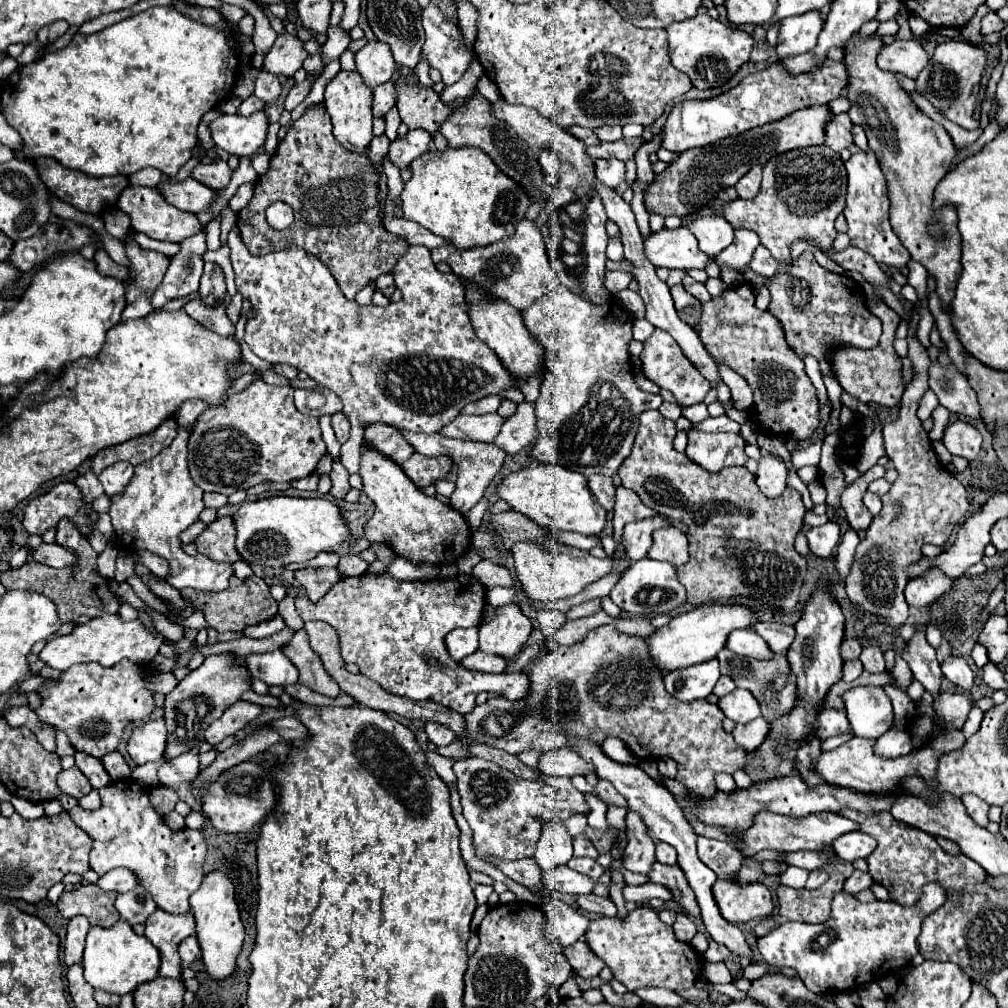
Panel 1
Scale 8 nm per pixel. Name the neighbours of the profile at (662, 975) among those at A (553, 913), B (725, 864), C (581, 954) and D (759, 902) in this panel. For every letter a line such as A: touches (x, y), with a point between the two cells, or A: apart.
A: touches (587, 930)
B: apart
C: touches (594, 953)
D: apart

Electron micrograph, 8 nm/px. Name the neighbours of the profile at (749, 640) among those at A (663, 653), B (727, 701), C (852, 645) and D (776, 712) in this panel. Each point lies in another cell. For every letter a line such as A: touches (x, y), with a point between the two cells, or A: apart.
A: touches (732, 631)
B: apart
C: apart
D: touches (747, 656)

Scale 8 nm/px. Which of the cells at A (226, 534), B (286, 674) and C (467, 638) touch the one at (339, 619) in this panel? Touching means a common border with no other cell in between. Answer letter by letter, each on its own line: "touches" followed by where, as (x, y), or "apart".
A: apart
B: apart
C: touches (447, 634)

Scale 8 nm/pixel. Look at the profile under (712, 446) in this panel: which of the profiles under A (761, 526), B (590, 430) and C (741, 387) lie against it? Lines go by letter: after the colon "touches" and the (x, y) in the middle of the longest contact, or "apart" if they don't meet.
A: touches (708, 469)
B: apart
C: apart

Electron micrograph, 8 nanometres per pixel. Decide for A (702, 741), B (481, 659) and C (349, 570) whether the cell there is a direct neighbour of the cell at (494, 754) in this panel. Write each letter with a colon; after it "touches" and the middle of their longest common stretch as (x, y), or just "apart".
A: touches (490, 746)
B: apart
C: apart

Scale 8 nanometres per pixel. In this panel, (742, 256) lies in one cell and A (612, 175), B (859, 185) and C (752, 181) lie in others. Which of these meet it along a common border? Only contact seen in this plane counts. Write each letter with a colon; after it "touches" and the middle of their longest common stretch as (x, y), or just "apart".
A: apart
B: apart
C: apart

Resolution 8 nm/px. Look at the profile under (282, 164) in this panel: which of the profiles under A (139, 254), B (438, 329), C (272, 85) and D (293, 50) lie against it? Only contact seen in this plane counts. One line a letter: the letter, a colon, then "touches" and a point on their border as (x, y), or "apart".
A: apart
B: touches (301, 247)
C: apart
D: apart

